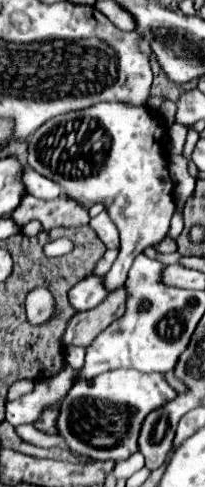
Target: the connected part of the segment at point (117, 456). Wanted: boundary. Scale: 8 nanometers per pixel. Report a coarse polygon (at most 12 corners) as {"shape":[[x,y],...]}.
{"shape":[[115,369],[65,395],[59,435],[123,461],[145,417],[177,393],[161,373]]}

